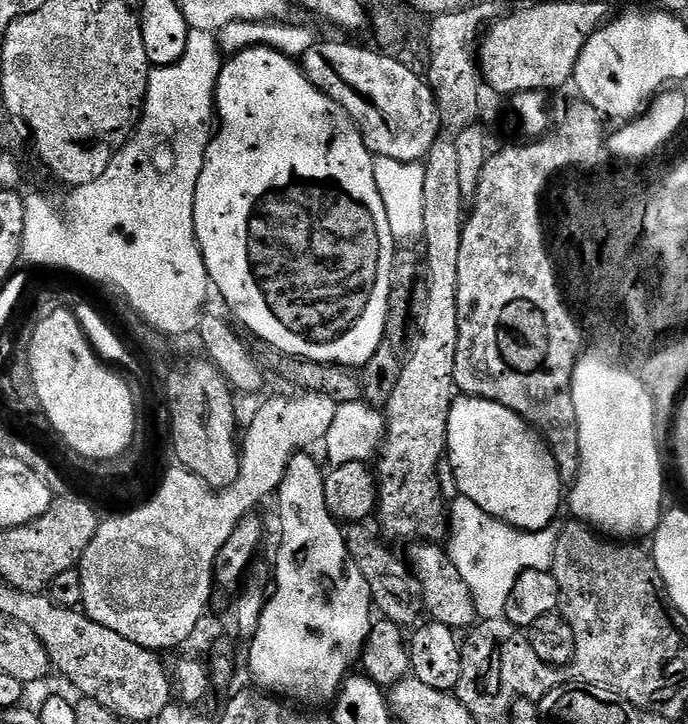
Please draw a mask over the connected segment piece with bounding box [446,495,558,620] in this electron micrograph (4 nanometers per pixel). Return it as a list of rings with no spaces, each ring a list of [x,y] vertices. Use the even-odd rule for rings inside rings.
[[[462,495],[455,497],[456,501],[451,501],[447,509],[448,531],[446,533],[446,551],[450,562],[454,562],[454,570],[458,570],[461,580],[466,584],[466,590],[474,604],[474,610],[480,620],[498,620],[504,615],[506,598],[508,592],[514,586],[514,582],[526,570],[549,571],[552,567],[552,551],[556,545],[558,535],[555,527],[549,526],[537,532],[521,532],[519,528],[512,528],[508,524],[503,524],[500,520],[495,520],[486,510],[480,506],[474,506],[470,498]]]

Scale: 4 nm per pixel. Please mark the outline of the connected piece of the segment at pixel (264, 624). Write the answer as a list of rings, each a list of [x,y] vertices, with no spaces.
[[[300,454],[293,455],[274,493],[276,508],[280,511],[276,589],[271,590],[267,597],[257,632],[250,637],[252,645],[248,648],[248,672],[256,683],[253,685],[265,693],[300,706],[327,705],[335,701],[340,685],[364,652],[364,643],[374,623],[374,605],[358,566],[349,561],[341,527],[326,506],[324,472],[314,461],[303,460],[302,457]]]

